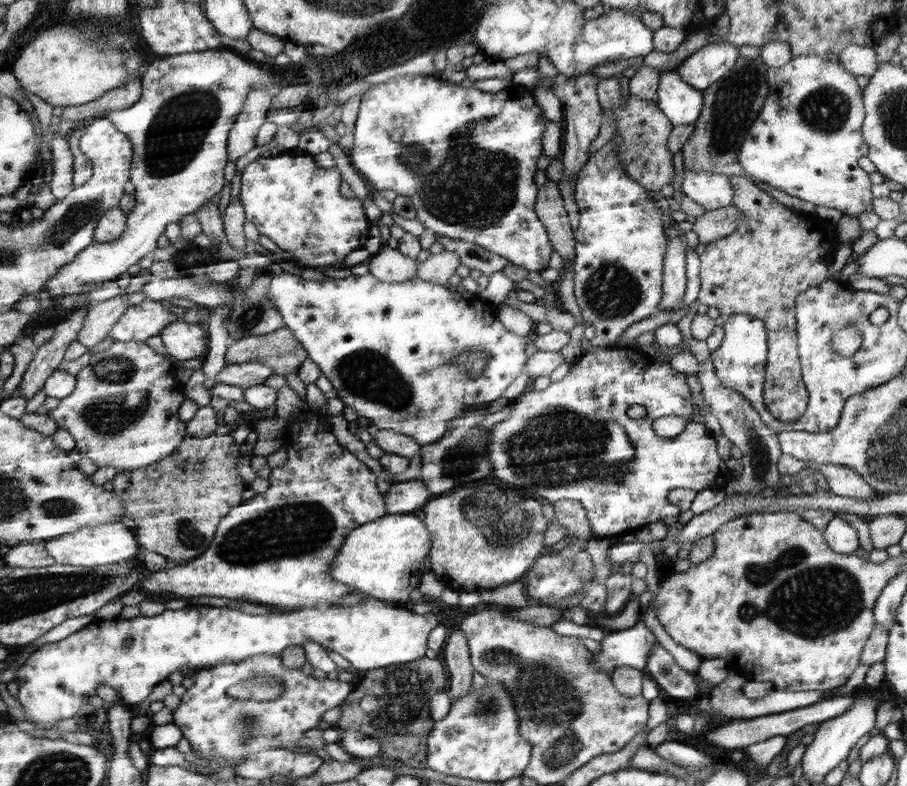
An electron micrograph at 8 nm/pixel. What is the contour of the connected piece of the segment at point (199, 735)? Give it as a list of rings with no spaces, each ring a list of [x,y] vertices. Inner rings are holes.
[[[259,654],[250,657],[240,663],[222,664],[218,668],[210,668],[199,671],[193,678],[194,684],[184,692],[180,699],[178,709],[173,712],[172,723],[180,727],[182,737],[191,744],[191,748],[199,754],[199,758],[212,757],[214,752],[220,755],[224,764],[236,766],[240,760],[248,754],[240,754],[240,750],[246,748],[246,744],[256,738],[266,738],[268,748],[281,748],[292,750],[298,745],[298,740],[302,740],[306,731],[316,729],[322,721],[322,714],[330,708],[340,706],[342,702],[354,691],[354,684],[340,682],[340,680],[316,680],[311,676],[306,676],[302,669],[288,669],[284,665],[284,660],[280,655]],[[252,677],[280,677],[284,683],[284,692],[269,702],[256,702],[256,700],[240,700],[232,698],[226,693],[227,689],[235,686],[239,682],[247,681]]]

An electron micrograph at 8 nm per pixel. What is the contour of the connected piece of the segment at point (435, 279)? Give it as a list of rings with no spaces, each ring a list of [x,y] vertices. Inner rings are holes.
[[[444,249],[440,254],[430,254],[424,262],[418,262],[417,277],[430,283],[448,285],[460,265],[460,257]]]

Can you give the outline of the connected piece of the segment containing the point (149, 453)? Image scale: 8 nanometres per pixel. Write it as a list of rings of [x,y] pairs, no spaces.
[[[114,341],[110,348],[102,350],[91,356],[89,364],[81,369],[76,375],[75,389],[66,397],[60,399],[60,404],[52,410],[49,414],[57,422],[58,426],[66,429],[76,441],[75,453],[79,456],[85,456],[92,460],[98,468],[103,466],[114,466],[118,471],[134,471],[137,468],[148,467],[158,463],[159,460],[167,459],[175,453],[176,448],[180,446],[187,434],[187,423],[180,417],[179,408],[184,402],[184,384],[180,384],[176,380],[176,370],[178,366],[174,366],[170,360],[166,360],[162,354],[156,354],[148,344],[144,342],[116,342]]]

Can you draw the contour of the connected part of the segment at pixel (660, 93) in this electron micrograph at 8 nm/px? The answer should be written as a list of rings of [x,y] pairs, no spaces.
[[[676,70],[659,73],[655,101],[674,126],[696,122],[703,110],[703,92],[688,84]]]

